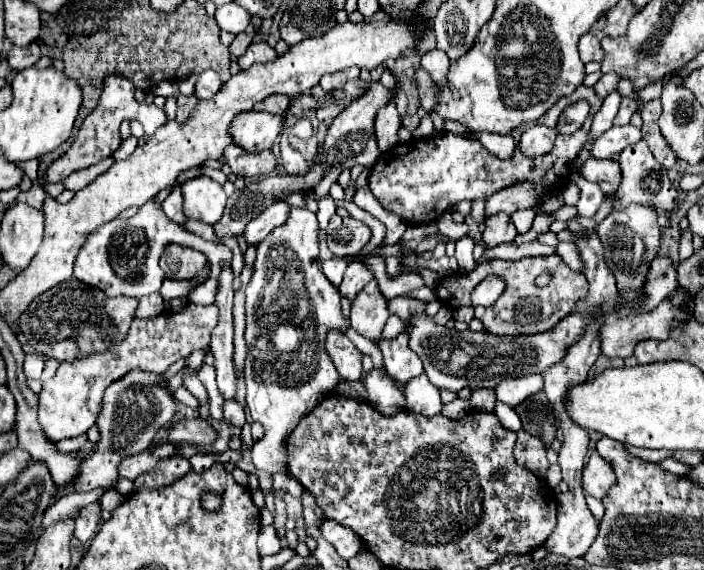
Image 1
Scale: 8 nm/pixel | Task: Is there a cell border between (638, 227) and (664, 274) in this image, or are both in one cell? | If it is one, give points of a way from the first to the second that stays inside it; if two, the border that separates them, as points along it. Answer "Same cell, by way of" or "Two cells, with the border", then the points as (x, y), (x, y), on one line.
Two cells, with the border (643, 297), (644, 284), (647, 282), (648, 270), (651, 268), (651, 263), (661, 254)

